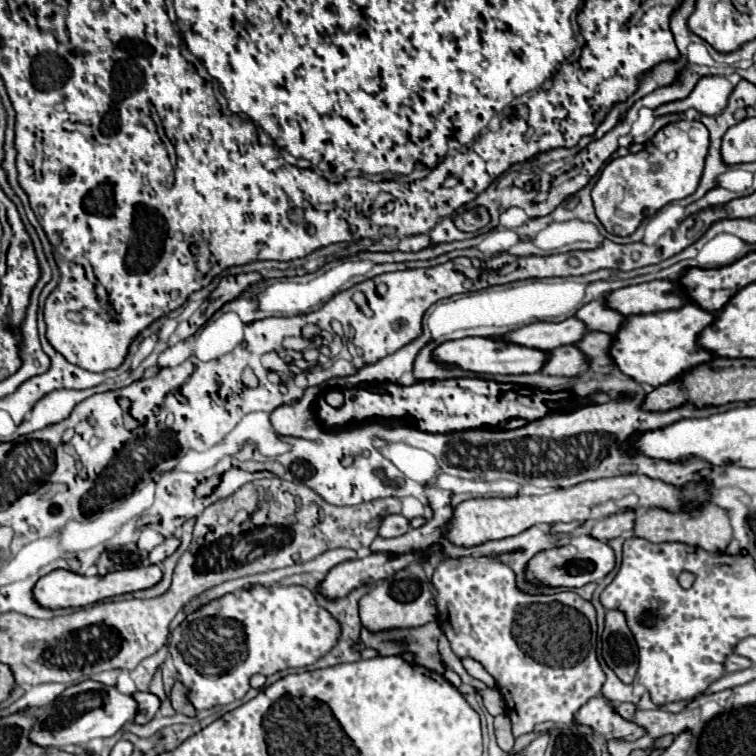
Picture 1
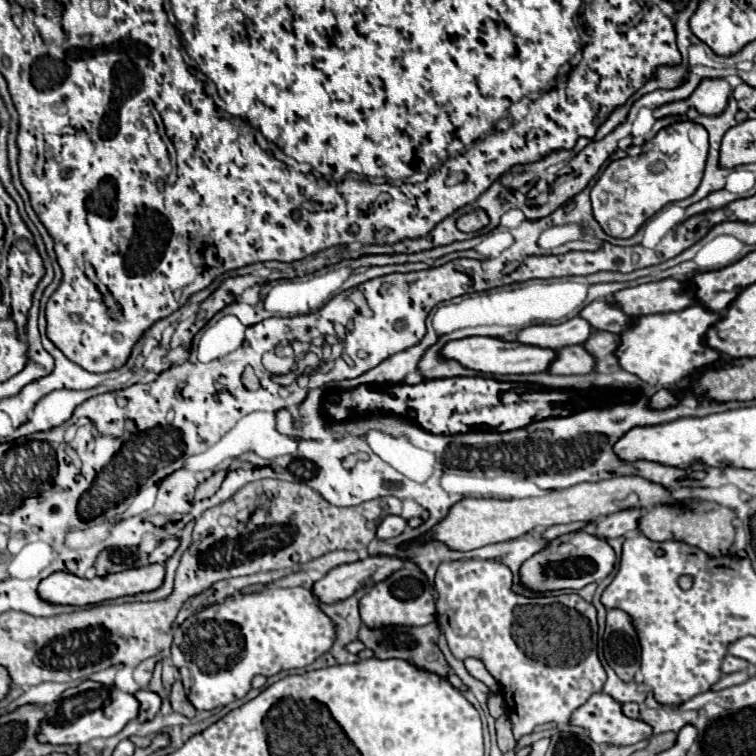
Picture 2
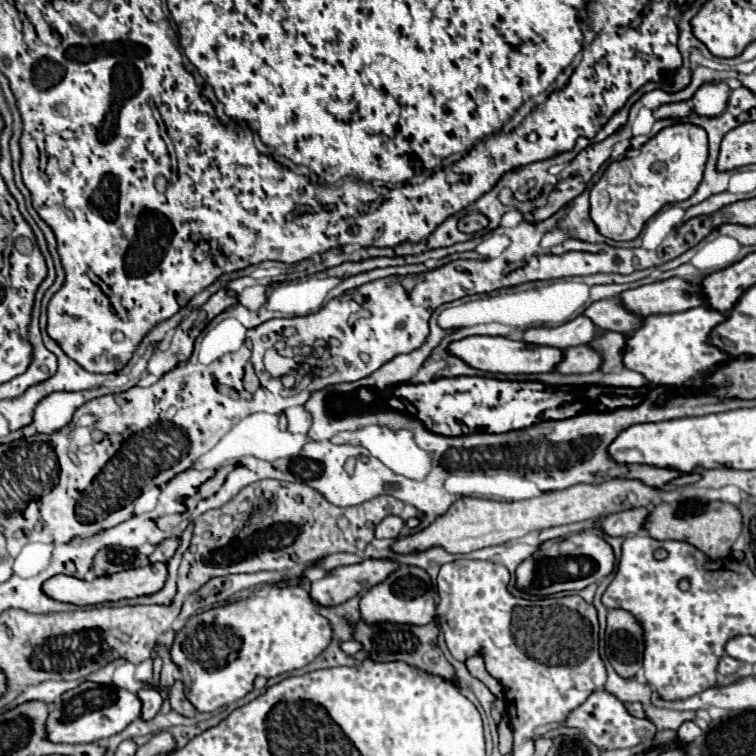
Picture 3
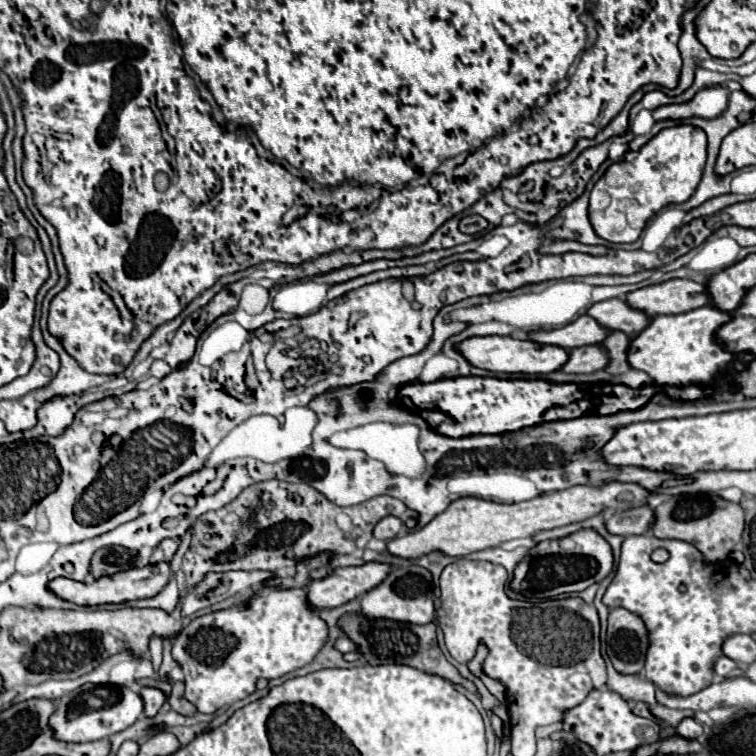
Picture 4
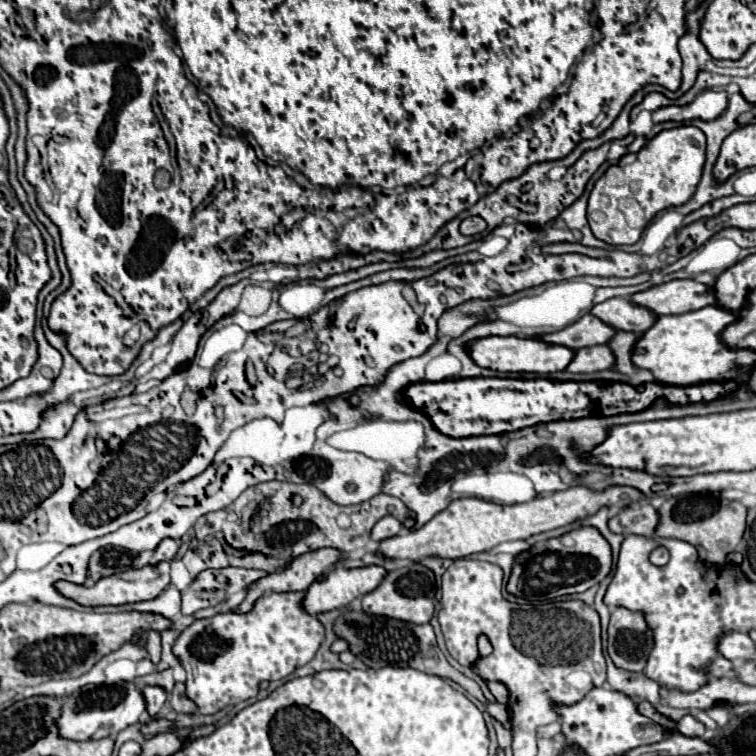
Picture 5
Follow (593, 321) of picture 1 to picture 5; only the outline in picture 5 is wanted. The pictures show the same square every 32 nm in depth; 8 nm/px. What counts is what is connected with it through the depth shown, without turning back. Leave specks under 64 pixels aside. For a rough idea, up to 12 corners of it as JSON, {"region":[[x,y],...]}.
{"region":[[626,298],[594,304],[590,314],[634,334],[656,316]]}

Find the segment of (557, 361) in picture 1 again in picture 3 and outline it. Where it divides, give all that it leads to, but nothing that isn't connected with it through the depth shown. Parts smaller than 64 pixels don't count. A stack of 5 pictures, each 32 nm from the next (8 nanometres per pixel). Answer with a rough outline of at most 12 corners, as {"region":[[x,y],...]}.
{"region":[[590,346],[562,350],[558,374],[588,374],[602,358]]}

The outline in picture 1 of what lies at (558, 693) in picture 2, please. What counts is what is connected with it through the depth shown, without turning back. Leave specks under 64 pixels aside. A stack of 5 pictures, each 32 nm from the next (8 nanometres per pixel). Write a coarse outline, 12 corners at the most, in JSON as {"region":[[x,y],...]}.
{"region":[[498,558],[432,574],[458,658],[496,680],[514,738],[600,692],[596,610],[526,594]]}

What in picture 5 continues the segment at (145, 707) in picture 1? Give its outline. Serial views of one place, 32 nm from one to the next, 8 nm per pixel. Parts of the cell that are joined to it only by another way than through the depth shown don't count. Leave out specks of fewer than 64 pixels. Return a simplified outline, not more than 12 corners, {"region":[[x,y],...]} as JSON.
{"region":[[158,686],[142,688],[148,714],[156,716],[166,702]]}

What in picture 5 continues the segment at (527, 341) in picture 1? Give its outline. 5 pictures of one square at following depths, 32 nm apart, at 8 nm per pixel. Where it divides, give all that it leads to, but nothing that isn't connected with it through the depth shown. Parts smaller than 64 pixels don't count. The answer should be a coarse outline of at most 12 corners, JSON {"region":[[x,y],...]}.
{"region":[[592,314],[558,332],[542,342],[576,350],[606,344],[616,332]]}

